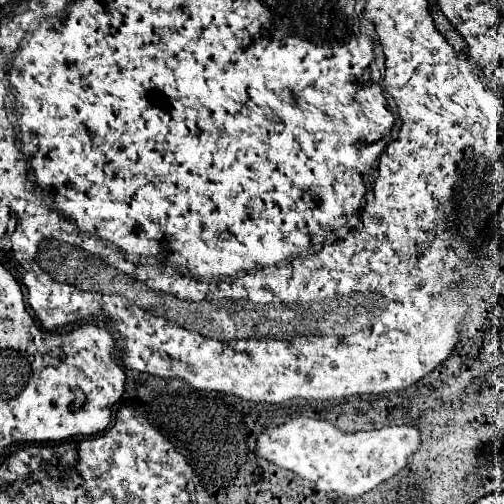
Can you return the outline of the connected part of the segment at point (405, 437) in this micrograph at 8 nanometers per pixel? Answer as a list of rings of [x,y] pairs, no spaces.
[[[309,416],[291,418],[289,422],[265,428],[257,436],[257,456],[259,458],[269,460],[269,462],[277,464],[279,468],[291,470],[291,472],[299,474],[301,478],[309,478],[323,492],[337,492],[341,496],[361,496],[361,494],[373,490],[383,480],[397,474],[407,464],[407,458],[417,448],[419,448],[419,430],[413,426],[385,426],[385,428],[371,430],[371,432],[347,434],[325,420],[309,418]]]

